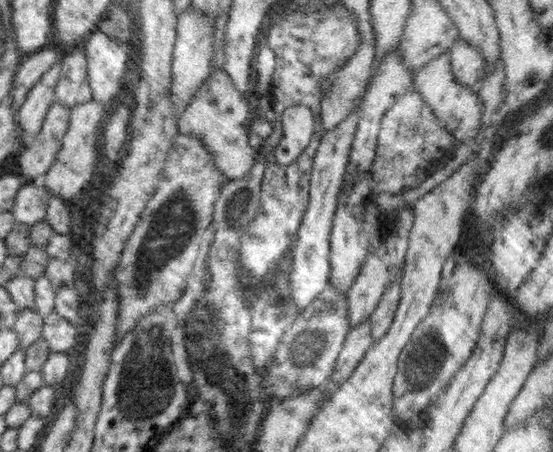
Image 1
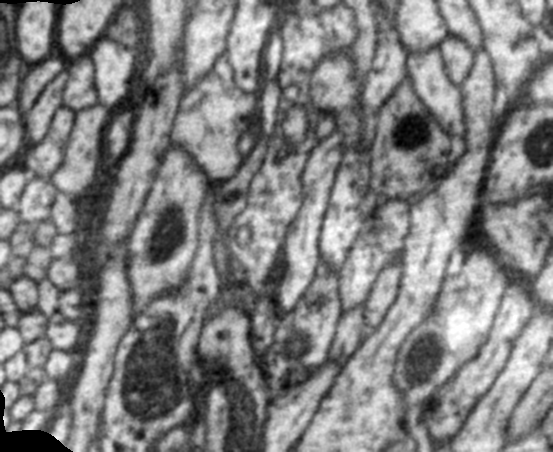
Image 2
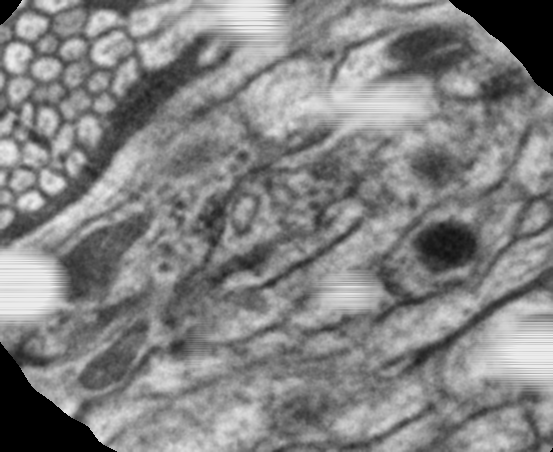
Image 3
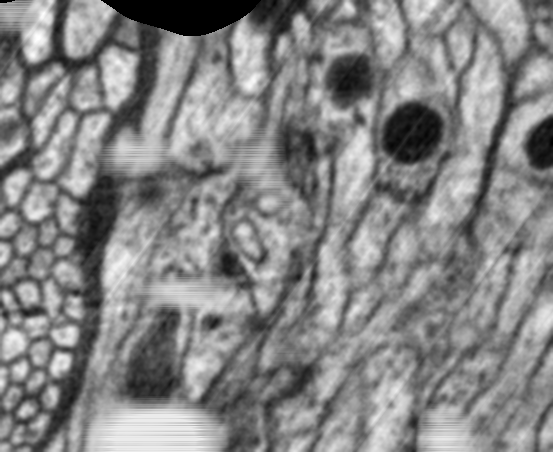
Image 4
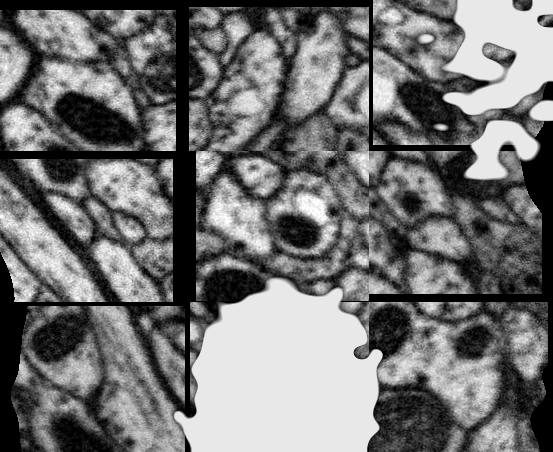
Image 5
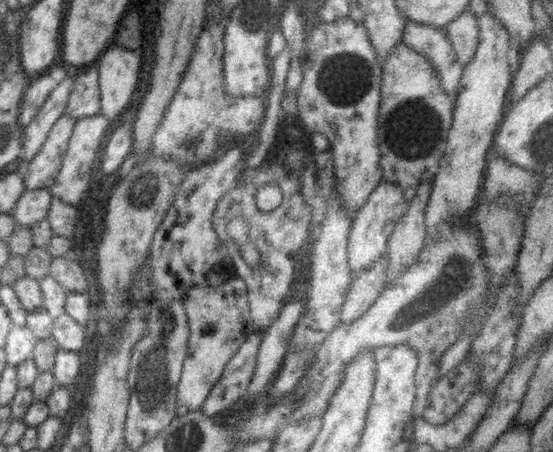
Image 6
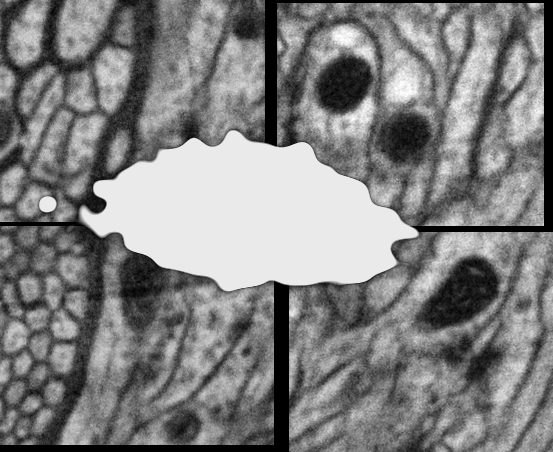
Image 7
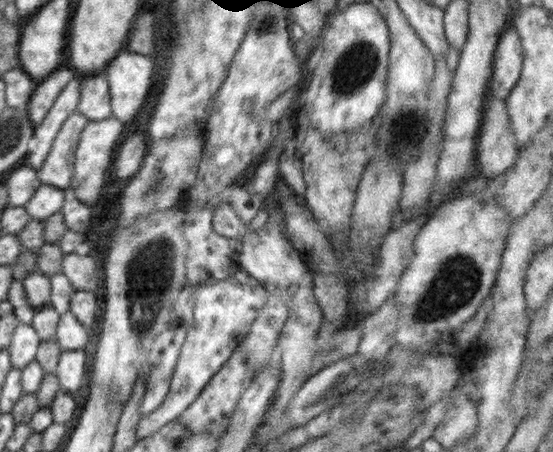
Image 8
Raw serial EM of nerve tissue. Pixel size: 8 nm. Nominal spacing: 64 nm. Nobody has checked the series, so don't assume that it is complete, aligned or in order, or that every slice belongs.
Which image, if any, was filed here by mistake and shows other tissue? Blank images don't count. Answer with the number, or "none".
5

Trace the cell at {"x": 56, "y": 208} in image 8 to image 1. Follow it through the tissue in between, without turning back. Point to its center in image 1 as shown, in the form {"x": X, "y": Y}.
{"x": 31, "y": 200}

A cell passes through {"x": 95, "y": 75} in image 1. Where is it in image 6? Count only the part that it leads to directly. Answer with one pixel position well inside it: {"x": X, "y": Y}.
{"x": 118, "y": 71}

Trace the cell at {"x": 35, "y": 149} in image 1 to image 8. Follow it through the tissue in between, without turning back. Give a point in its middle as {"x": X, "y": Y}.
{"x": 58, "y": 171}

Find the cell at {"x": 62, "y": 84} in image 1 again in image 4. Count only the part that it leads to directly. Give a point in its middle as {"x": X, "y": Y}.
{"x": 85, "y": 96}

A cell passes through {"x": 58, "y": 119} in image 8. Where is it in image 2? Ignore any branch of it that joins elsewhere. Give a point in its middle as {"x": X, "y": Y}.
{"x": 37, "y": 122}

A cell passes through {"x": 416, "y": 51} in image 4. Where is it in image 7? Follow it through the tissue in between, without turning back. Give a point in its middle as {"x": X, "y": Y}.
{"x": 424, "y": 37}

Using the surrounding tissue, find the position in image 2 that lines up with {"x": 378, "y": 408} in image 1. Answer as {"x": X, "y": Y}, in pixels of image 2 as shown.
{"x": 370, "y": 406}

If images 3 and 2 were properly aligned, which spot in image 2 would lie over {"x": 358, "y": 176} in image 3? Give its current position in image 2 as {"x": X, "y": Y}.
{"x": 308, "y": 134}

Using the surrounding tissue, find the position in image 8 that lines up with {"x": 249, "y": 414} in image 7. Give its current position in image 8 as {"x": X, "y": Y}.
{"x": 243, "y": 425}

